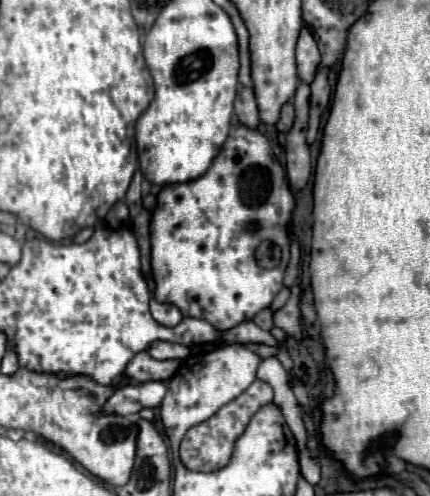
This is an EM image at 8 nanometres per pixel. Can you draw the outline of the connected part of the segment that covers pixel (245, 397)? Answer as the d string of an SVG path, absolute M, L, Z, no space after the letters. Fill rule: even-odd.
M256 379L242 395L238 395L234 401L230 401L228 405L224 405L214 417L210 417L208 421L194 425L188 429L188 433L184 435L182 443L180 443L180 461L184 467L188 467L190 471L218 471L222 469L230 455L232 455L232 447L236 437L246 429L248 421L252 419L252 415L262 409L264 405L270 405L274 401L274 391L266 381Z

